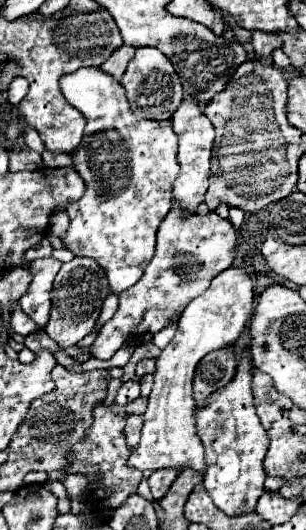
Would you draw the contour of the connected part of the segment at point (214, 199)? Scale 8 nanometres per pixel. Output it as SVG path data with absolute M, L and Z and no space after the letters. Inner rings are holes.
M211 179L211 185L205 195L205 203L211 211L221 203L227 203L229 207L239 207L249 213L253 213L255 207L263 209L263 199L259 199L259 203L251 203L251 199L239 199L239 195L231 195L231 187L227 187L227 183L223 183L223 179Z

